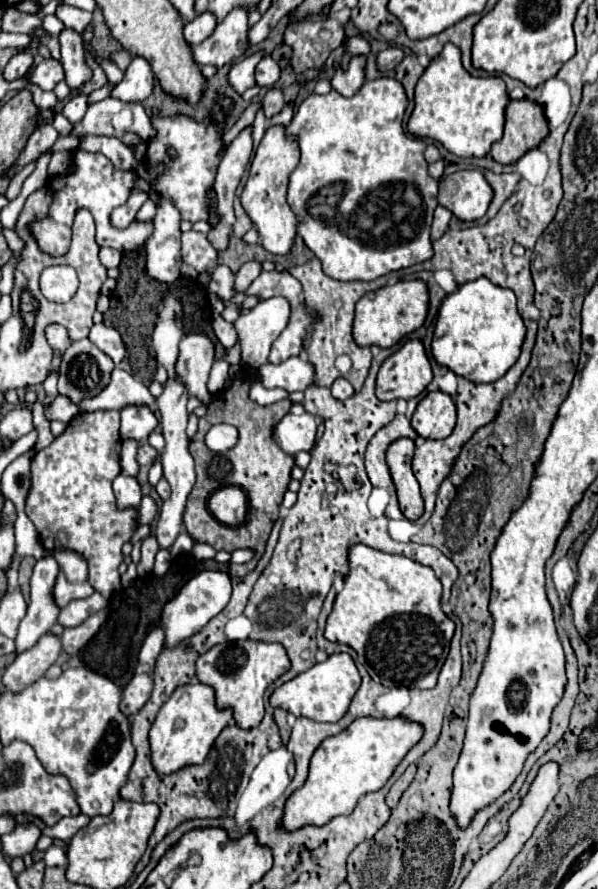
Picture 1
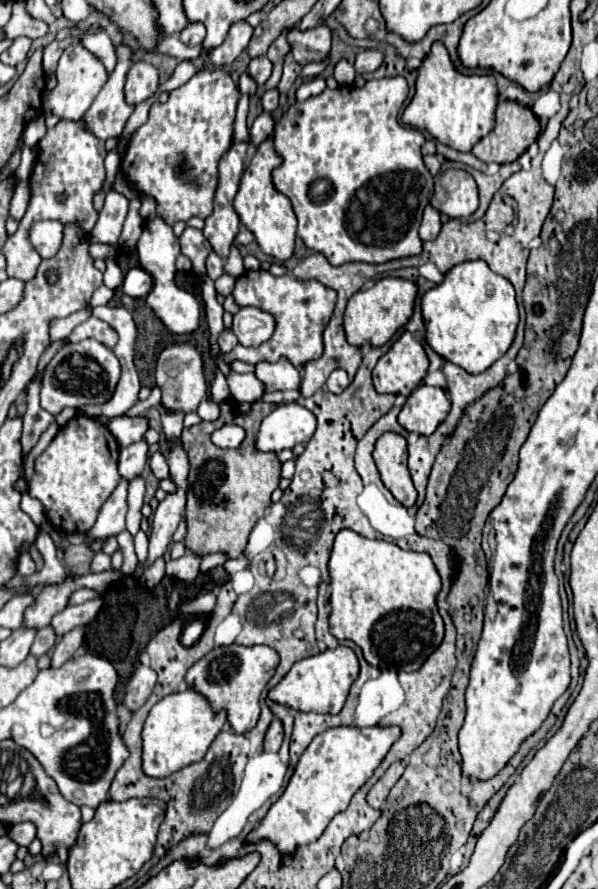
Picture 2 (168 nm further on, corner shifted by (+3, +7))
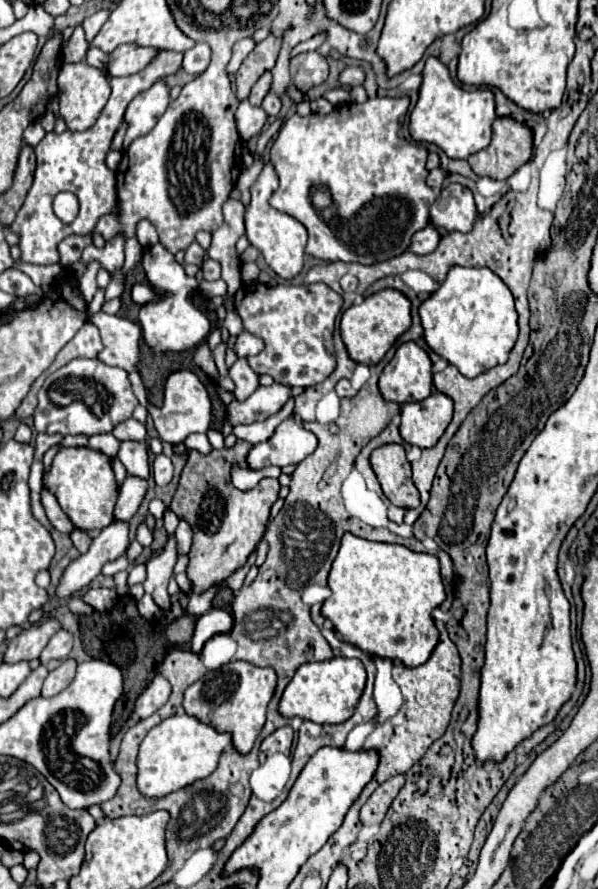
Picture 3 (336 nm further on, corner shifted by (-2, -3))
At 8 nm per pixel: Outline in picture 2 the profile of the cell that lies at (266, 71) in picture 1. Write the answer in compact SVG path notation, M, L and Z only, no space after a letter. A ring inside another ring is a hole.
M258 56L258 58L254 58L254 60L250 62L248 74L254 78L254 82L256 82L258 86L262 86L262 84L270 78L270 74L272 74L272 62L270 62L266 56Z

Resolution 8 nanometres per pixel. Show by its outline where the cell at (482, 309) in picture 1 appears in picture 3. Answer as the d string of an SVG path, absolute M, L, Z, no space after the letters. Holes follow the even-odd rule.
M453 266L441 288L421 304L419 316L429 348L467 378L505 364L519 334L513 294L489 268Z

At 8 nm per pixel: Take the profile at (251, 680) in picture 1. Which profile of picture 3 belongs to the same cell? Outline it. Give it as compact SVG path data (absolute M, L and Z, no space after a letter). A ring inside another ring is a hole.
M235 660L221 666L219 670L207 672L203 678L191 684L185 692L183 708L187 714L213 726L217 732L233 734L235 750L239 754L247 754L265 724L265 712L275 692L275 684L277 674L273 668L259 668L249 662Z

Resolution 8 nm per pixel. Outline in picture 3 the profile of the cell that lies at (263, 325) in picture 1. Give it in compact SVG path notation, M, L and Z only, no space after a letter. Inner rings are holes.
M241 332L237 336L237 342L235 342L235 352L239 358L249 358L249 356L255 356L263 350L263 340L251 332Z

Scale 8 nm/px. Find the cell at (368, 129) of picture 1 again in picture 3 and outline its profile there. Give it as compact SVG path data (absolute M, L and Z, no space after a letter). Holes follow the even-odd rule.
M379 96L379 98L369 98L367 102L363 104L357 104L357 102L347 102L347 104L341 104L341 106L335 106L331 114L309 114L309 116L299 116L299 114L293 114L279 130L277 138L275 138L275 144L271 148L271 162L277 170L277 176L279 176L279 188L273 192L269 204L279 210L279 212L285 212L293 218L297 218L309 232L309 242L307 242L307 248L305 252L315 256L315 258L321 258L321 260L331 260L331 262L359 262L359 264L377 264L377 262L383 262L383 260L389 260L389 258L395 258L395 256L401 256L403 252L407 252L411 248L411 238L417 230L425 228L425 224L429 224L429 208L431 204L435 202L437 194L435 190L427 184L427 168L425 168L425 162L427 162L427 148L423 148L421 144L415 144L415 142L407 142L405 138L401 138L401 122L407 114L407 108L409 108L409 98L407 96L401 96L401 98L389 98L389 96Z

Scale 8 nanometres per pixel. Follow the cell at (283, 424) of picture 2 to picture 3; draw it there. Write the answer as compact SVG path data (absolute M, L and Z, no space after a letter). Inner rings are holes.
M291 416L275 428L273 436L267 442L253 446L253 450L247 456L247 462L253 470L271 464L283 468L287 464L299 464L315 448L317 436L311 430L303 428L303 424Z

